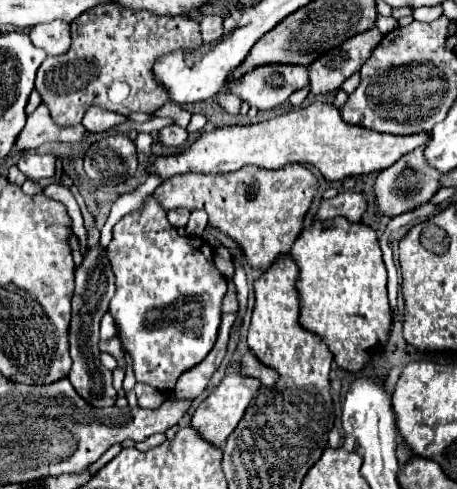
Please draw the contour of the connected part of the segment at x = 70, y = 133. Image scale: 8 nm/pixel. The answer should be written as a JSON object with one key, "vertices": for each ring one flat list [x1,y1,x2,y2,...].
{"vertices":[[42,102,30,116,16,140,16,148,20,150,34,150,46,142,80,142,84,140,86,128,82,124,74,126,60,126,52,120,48,106]]}

